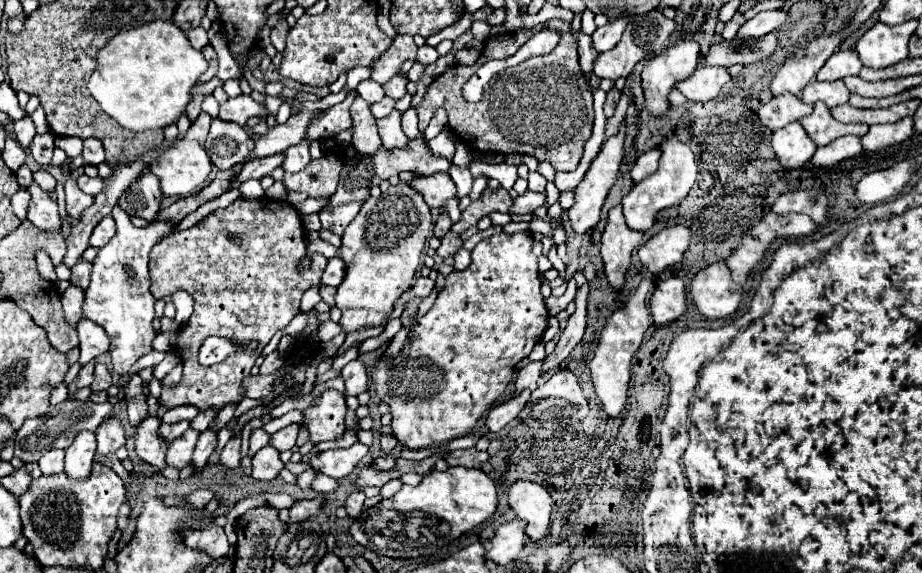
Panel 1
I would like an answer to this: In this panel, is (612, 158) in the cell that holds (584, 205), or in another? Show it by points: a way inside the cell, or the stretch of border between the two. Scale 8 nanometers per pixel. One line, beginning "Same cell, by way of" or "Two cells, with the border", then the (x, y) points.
Same cell, by way of (599, 181)

